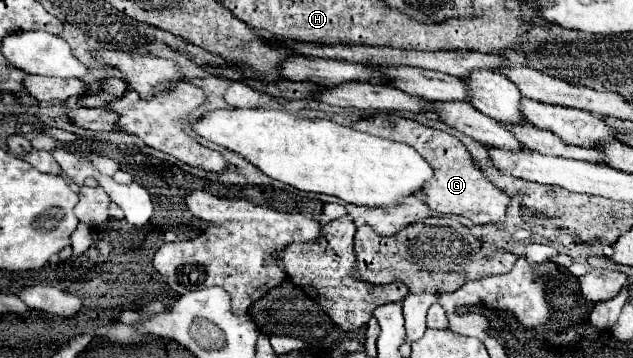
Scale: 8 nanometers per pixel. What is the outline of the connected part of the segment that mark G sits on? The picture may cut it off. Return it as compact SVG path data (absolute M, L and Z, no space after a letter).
M378 114L374 118L360 120L354 128L374 136L410 144L432 164L436 174L422 188L422 192L426 194L426 204L432 210L440 214L460 214L470 218L474 224L490 224L490 222L500 222L506 218L506 206L512 200L512 194L508 194L506 190L500 190L488 180L488 176L482 172L482 168L478 168L472 154L456 136L450 136L442 130L428 128L416 120L396 116L396 114Z

